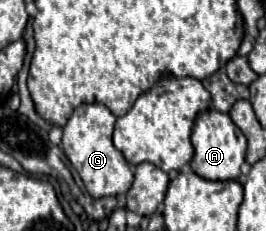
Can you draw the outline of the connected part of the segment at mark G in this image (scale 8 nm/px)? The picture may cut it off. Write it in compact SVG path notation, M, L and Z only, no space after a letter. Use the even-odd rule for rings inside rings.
M94 103L94 105L80 105L74 109L72 117L64 125L64 137L62 137L62 149L78 175L84 181L86 191L94 197L108 197L108 195L122 195L132 185L132 171L122 153L112 145L112 131L114 131L116 117L108 111L108 107Z

